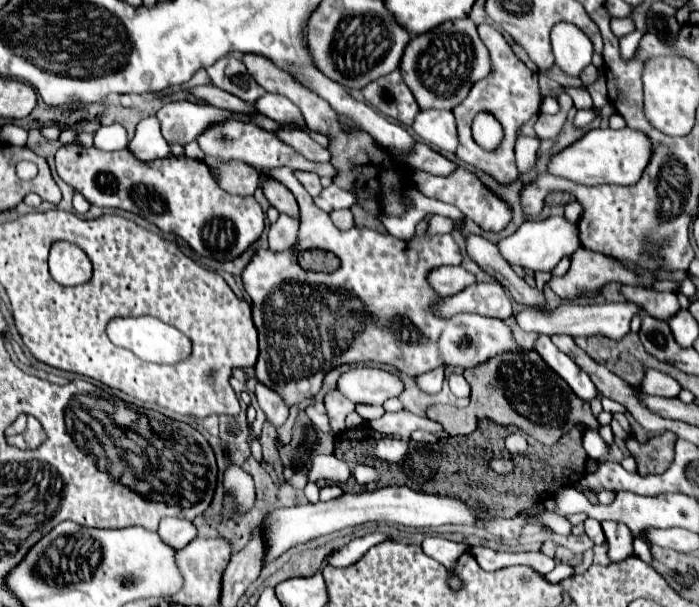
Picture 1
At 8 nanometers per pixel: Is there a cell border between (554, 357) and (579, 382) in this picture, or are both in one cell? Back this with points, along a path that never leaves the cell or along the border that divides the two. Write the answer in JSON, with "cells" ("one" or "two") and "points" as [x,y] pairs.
{"cells":"one","points":[[558,366]]}

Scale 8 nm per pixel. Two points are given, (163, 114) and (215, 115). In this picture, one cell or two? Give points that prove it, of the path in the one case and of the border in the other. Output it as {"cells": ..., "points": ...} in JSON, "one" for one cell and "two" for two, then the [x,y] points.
{"cells":"one","points":[[163,111]]}

